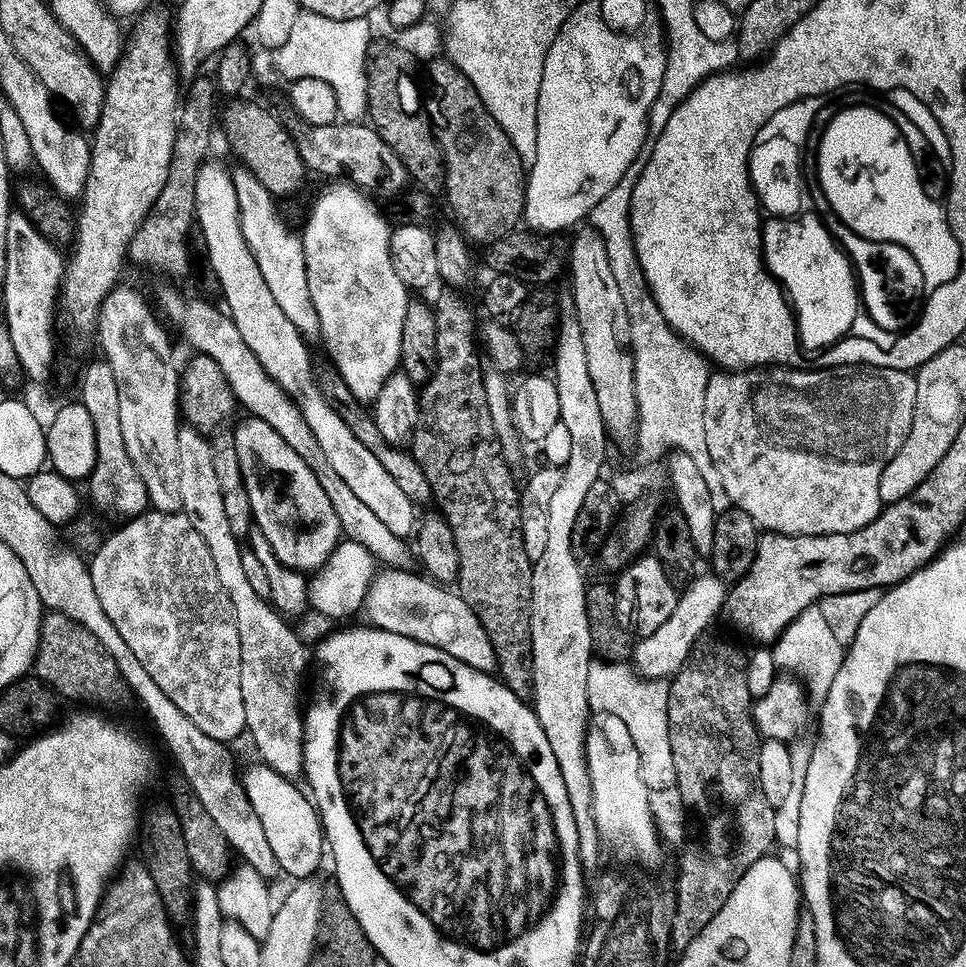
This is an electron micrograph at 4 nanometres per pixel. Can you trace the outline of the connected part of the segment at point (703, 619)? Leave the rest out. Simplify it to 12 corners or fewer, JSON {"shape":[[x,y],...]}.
{"shape":[[697,575],[674,614],[635,645],[644,678],[672,678],[724,607],[725,581]]}

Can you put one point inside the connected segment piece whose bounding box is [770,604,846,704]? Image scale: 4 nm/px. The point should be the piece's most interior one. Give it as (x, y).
(807, 649)

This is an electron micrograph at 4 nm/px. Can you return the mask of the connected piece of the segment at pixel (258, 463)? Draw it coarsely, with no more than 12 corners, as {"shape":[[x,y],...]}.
{"shape":[[266,422],[235,426],[238,466],[255,531],[292,569],[292,530],[266,474],[294,454]]}

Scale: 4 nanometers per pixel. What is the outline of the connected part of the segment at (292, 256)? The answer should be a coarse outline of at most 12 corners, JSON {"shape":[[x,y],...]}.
{"shape":[[232,172],[242,238],[274,302],[301,336],[319,337],[303,239],[277,197]]}

